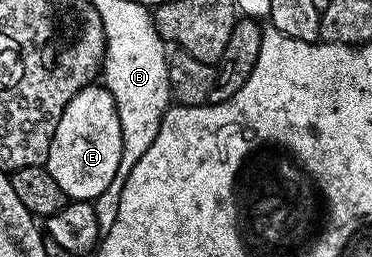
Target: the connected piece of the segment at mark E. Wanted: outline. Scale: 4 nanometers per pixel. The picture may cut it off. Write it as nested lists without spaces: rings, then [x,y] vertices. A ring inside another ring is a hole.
[[[101,84],[86,85],[64,107],[60,123],[56,123],[54,138],[45,163],[46,172],[56,179],[60,191],[70,201],[94,202],[112,183],[116,167],[120,167],[122,132],[120,115],[114,97]]]

